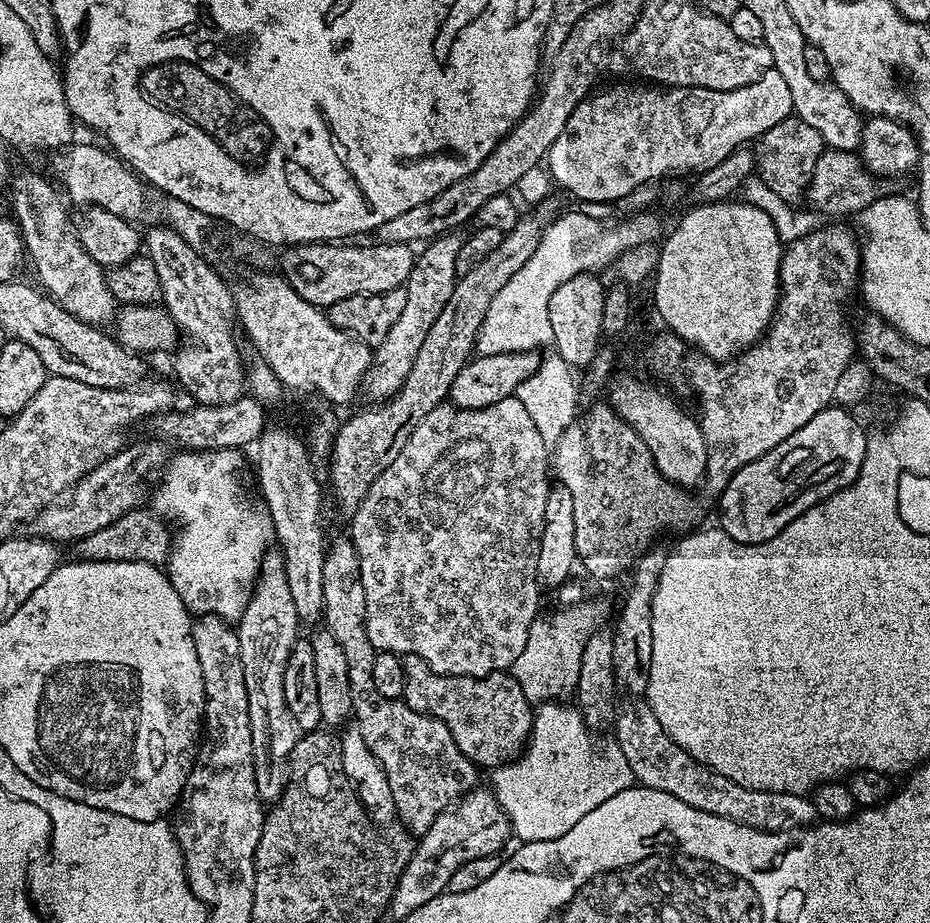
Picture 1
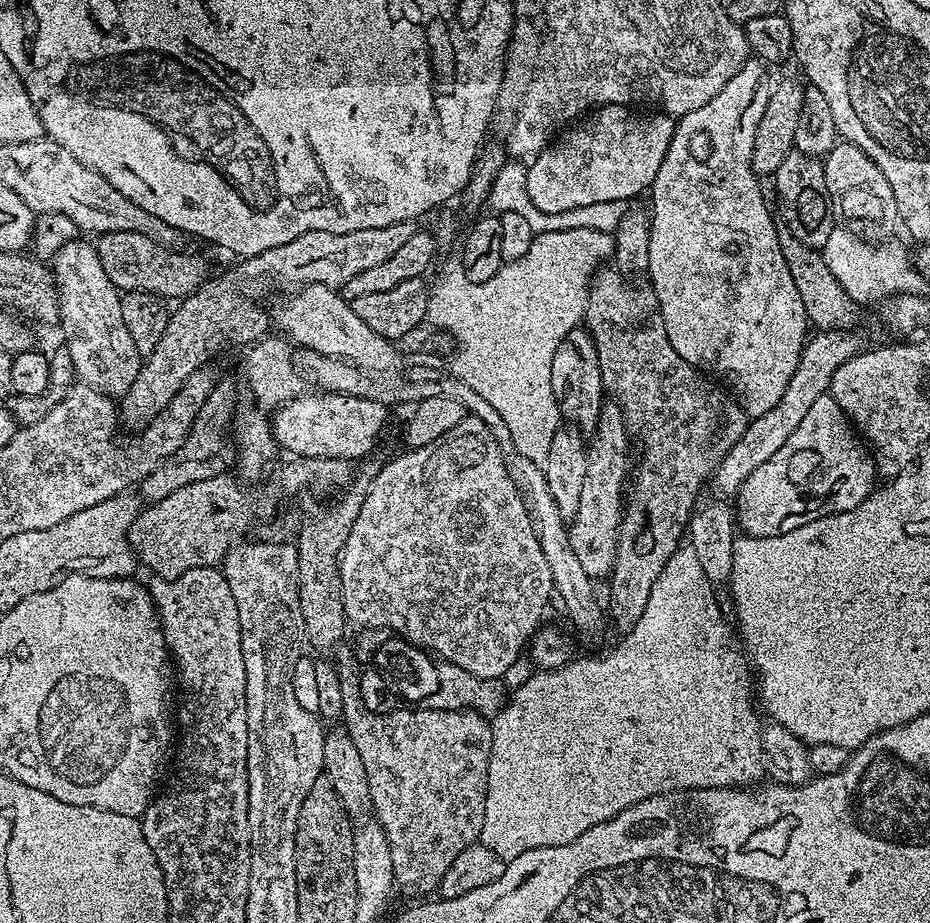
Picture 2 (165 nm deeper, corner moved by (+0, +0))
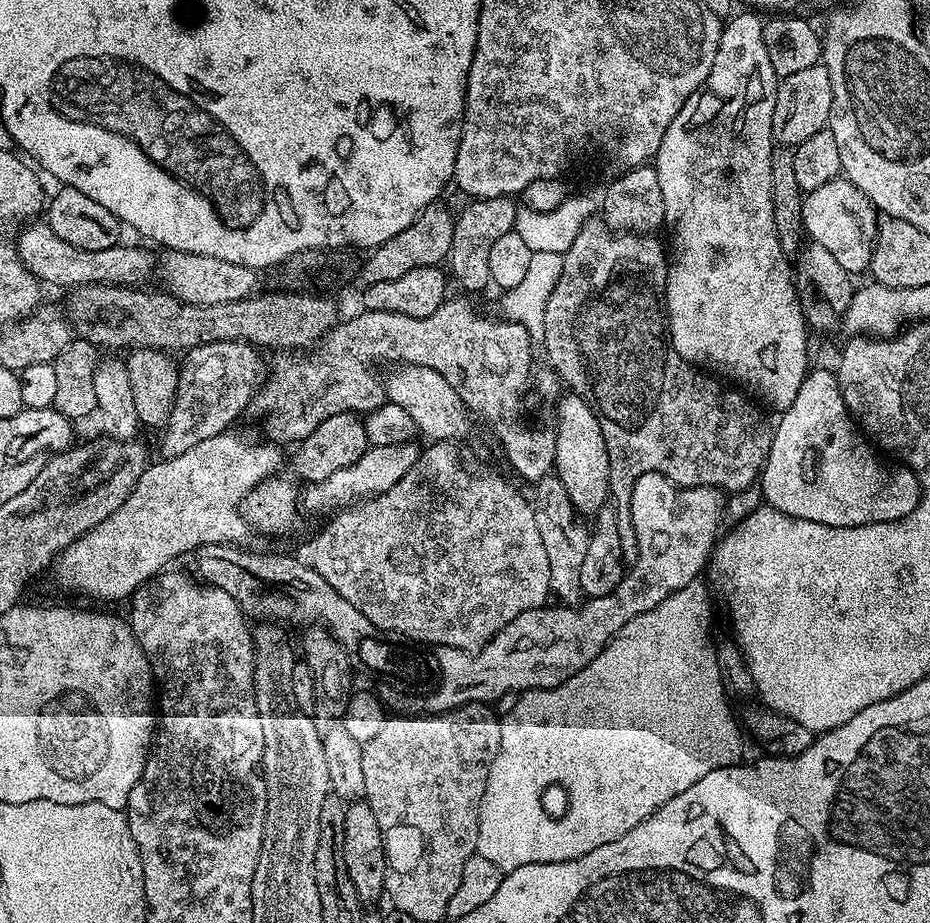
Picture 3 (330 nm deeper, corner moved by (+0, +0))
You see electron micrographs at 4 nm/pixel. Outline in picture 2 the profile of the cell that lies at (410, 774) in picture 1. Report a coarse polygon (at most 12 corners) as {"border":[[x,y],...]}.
{"border":[[334,652],[396,888],[439,889],[486,818],[492,726],[362,706]]}

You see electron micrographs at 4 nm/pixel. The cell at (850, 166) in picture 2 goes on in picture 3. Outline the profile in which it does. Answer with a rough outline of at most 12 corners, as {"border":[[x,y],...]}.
{"border":[[839,176],[803,197],[807,239],[842,270],[872,267],[878,213]]}

